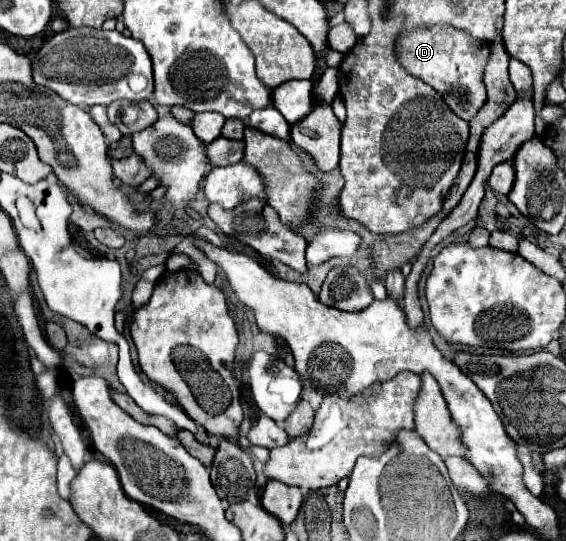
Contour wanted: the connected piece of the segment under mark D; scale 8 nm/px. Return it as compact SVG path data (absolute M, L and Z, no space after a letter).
M437 24L429 28L411 28L411 32L403 32L399 36L399 52L397 60L399 64L413 76L421 78L429 86L433 86L447 106L463 120L471 120L479 108L485 104L485 84L483 84L483 72L491 56L491 44L473 40L467 32L461 32L459 28Z

